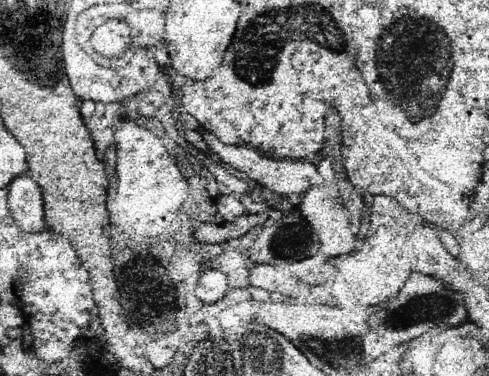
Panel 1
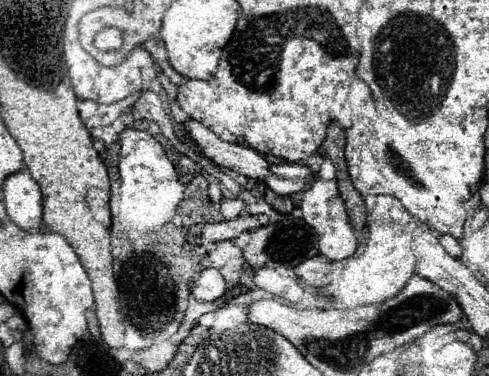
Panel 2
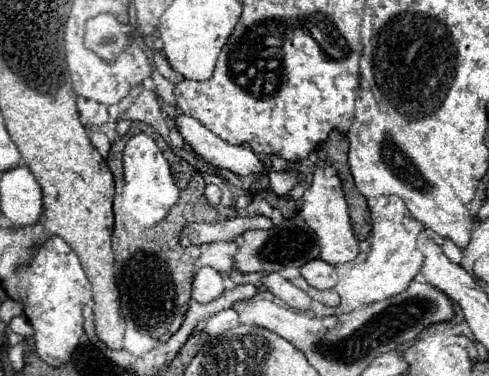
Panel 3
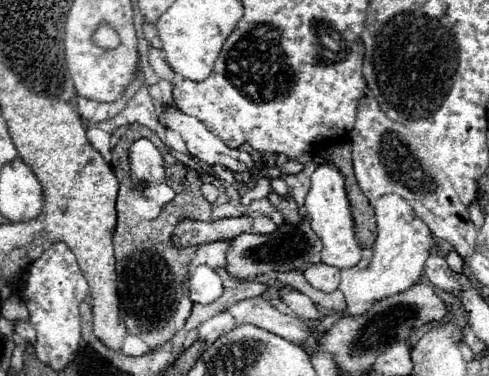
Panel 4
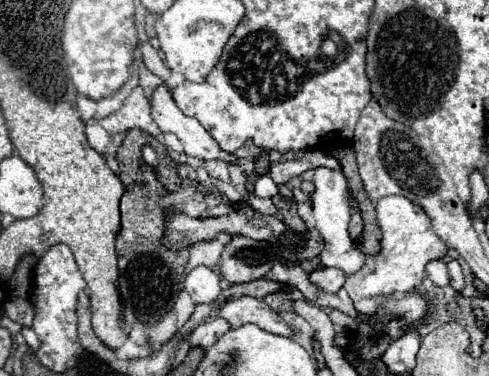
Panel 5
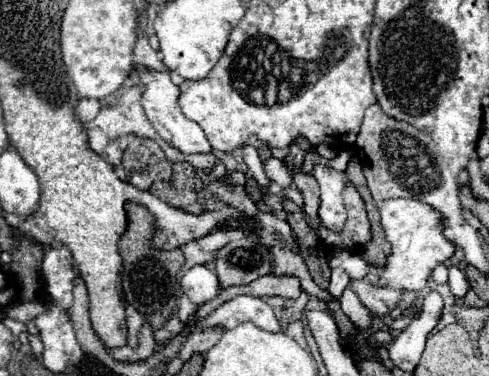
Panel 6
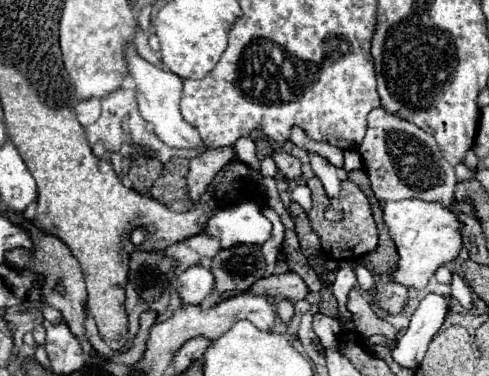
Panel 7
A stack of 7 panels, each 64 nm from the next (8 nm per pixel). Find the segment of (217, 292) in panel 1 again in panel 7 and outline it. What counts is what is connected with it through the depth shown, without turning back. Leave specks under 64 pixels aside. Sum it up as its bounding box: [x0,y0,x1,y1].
[176,266,214,304]

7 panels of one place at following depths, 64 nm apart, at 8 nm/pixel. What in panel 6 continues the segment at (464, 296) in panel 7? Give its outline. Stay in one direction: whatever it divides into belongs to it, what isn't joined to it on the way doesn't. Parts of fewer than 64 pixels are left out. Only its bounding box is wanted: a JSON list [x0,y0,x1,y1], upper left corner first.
[448,268,470,298]

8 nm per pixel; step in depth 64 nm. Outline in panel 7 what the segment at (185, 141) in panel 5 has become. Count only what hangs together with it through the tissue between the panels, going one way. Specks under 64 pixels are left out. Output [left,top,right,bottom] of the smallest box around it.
[124,42,202,148]

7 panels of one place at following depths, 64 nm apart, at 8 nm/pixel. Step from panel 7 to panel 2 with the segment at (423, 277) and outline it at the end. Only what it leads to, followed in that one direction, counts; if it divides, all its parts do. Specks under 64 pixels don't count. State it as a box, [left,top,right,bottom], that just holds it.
[338,196,418,308]

